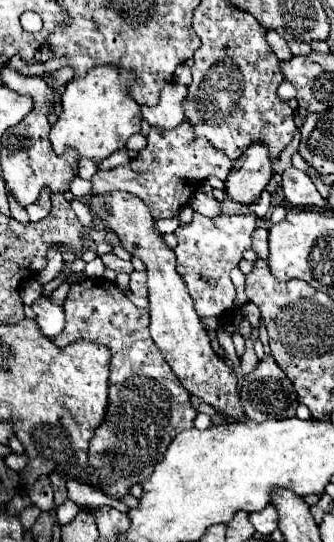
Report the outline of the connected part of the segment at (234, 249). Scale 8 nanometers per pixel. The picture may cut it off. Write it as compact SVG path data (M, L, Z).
M193 214L193 220L187 226L179 226L175 236L179 240L177 248L177 272L185 280L189 294L195 300L195 310L201 318L223 318L229 312L237 310L235 298L237 290L229 278L231 268L243 260L243 252L251 248L251 236L257 228L257 216L217 216L205 218L203 214Z

